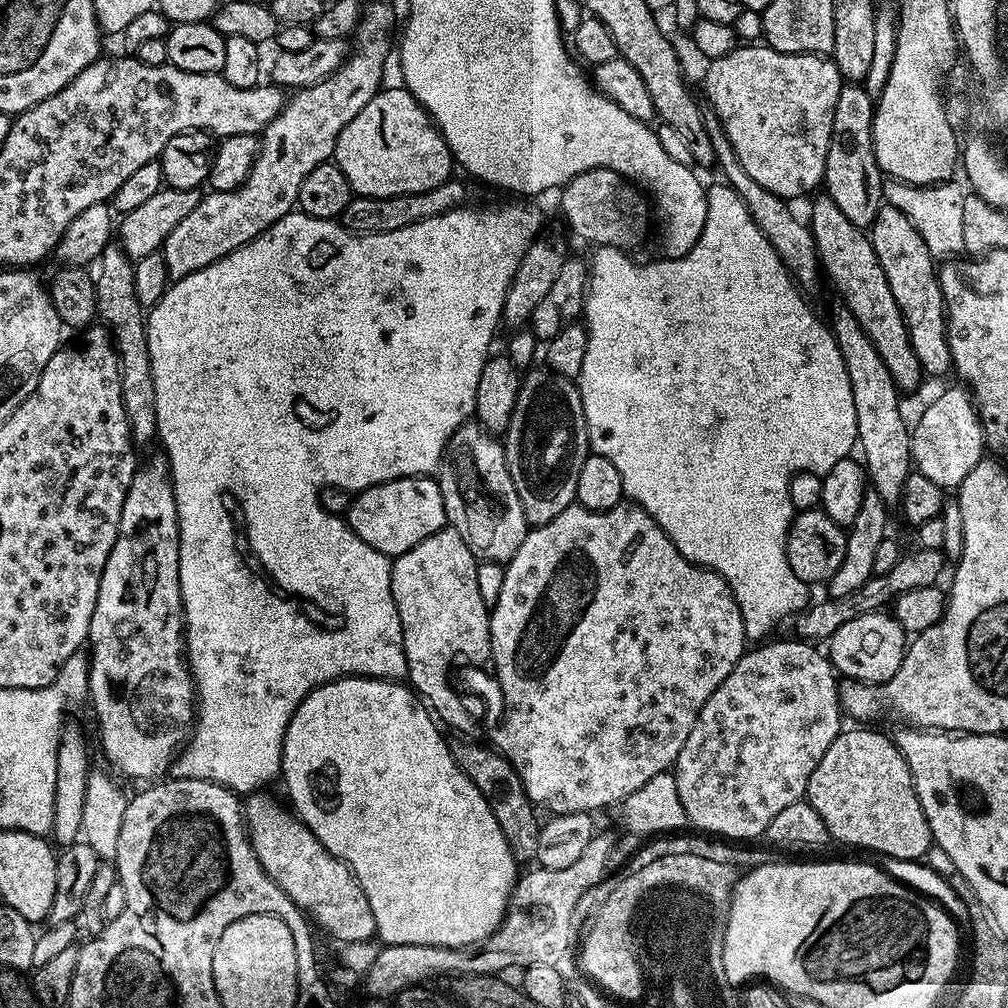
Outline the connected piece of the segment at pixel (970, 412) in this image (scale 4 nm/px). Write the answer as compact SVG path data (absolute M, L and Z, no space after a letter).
M963 387L960 388L948 388L937 400L930 401L916 424L914 420L910 428L915 471L930 478L930 482L938 482L938 486L945 490L959 489L966 474L974 470L986 452L980 413L976 411L971 395Z

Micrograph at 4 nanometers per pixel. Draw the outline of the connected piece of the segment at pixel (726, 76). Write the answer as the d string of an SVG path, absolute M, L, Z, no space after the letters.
M737 46L733 52L711 61L707 67L708 73L704 76L707 103L712 105L724 123L734 154L738 154L738 162L742 162L742 170L746 170L758 186L781 198L815 193L824 178L826 150L830 150L834 126L834 106L838 106L842 87L842 77L835 60L824 54L779 52L767 46Z

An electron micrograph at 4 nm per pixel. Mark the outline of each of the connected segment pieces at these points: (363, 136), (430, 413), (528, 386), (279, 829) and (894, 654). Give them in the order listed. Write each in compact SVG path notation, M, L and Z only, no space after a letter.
M385 87L377 92L338 134L334 162L346 174L356 196L390 198L398 194L437 191L454 169L444 135L407 88Z
M504 204L501 208L472 209L468 207L452 208L448 212L443 212L441 216L426 218L414 226L406 226L393 232L374 234L373 236L357 236L355 232L348 231L343 224L336 220L319 220L299 210L293 210L286 213L278 222L270 225L262 235L256 237L255 240L251 240L249 244L234 249L228 256L216 260L213 264L206 265L206 267L198 269L196 272L191 272L177 279L165 290L164 297L147 313L150 366L154 374L154 398L156 399L156 431L159 443L164 443L162 448L167 455L168 465L172 471L172 489L176 499L176 513L178 514L178 526L180 527L180 593L184 603L186 659L198 697L198 711L194 717L194 731L170 769L173 777L181 776L182 778L209 780L215 784L226 786L237 794L255 793L257 790L263 789L260 788L263 784L268 784L275 776L277 779L281 775L284 762L284 735L290 726L290 718L296 712L296 707L315 688L321 688L323 684L329 684L331 680L340 680L344 676L370 676L373 680L390 680L393 682L403 681L407 677L408 663L404 653L402 622L398 618L398 610L394 606L394 598L390 590L392 560L378 550L366 546L366 542L362 542L362 538L355 536L341 517L331 516L320 505L320 490L325 488L327 484L342 486L349 490L359 490L381 484L387 480L397 480L403 476L426 476L435 473L440 467L440 459L444 453L446 442L475 413L478 378L482 378L482 366L490 355L488 347L492 344L492 335L496 332L496 323L499 325L502 320L506 290L514 278L514 270L518 270L518 262L522 262L528 245L537 239L541 229L539 230L540 216L532 208L519 208L516 204Z
M536 366L523 373L518 402L514 406L510 426L507 432L503 433L502 443L506 454L506 466L510 470L510 478L514 478L514 490L518 490L518 499L522 501L522 510L529 525L550 522L558 518L562 510L573 507L578 474L582 474L582 466L590 455L588 427L582 410L583 401L575 379L559 376L544 366Z
M252 794L247 797L244 819L248 826L248 840L258 862L262 862L262 870L266 870L266 874L270 874L270 878L278 882L278 886L282 886L282 890L296 903L301 912L311 917L318 928L320 923L321 930L329 932L334 939L345 940L343 943L348 946L360 946L371 941L368 939L376 936L374 910L370 910L368 896L362 890L359 878L340 857L326 851L320 839L305 826L295 811L287 807L284 809L270 797L260 795L264 794Z
M884 610L862 614L862 618L845 622L826 641L826 655L837 673L850 680L859 680L862 684L884 684L892 680L902 666L905 651L904 628L896 621L895 615Z

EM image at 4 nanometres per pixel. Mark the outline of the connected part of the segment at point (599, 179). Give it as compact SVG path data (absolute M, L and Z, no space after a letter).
M586 170L565 184L559 196L565 222L572 227L574 235L589 240L592 246L632 250L635 244L643 242L648 232L649 201L614 170Z

